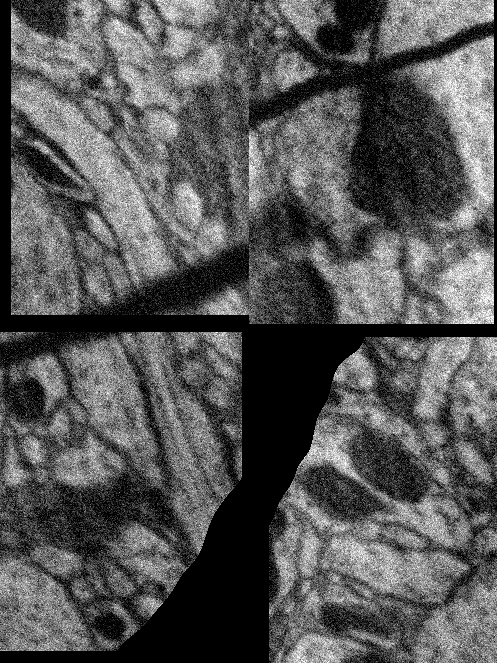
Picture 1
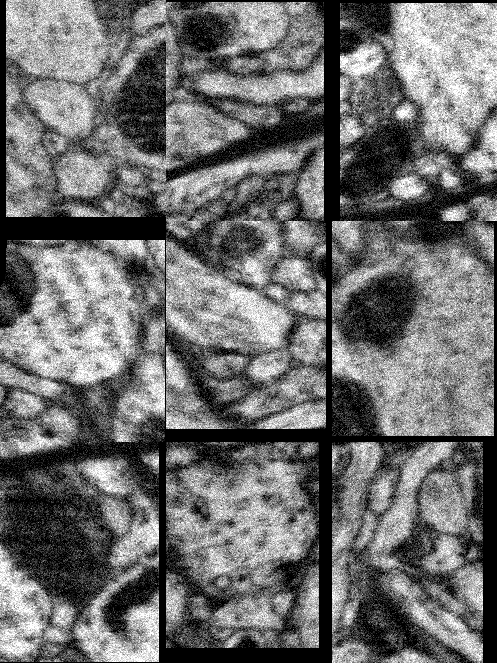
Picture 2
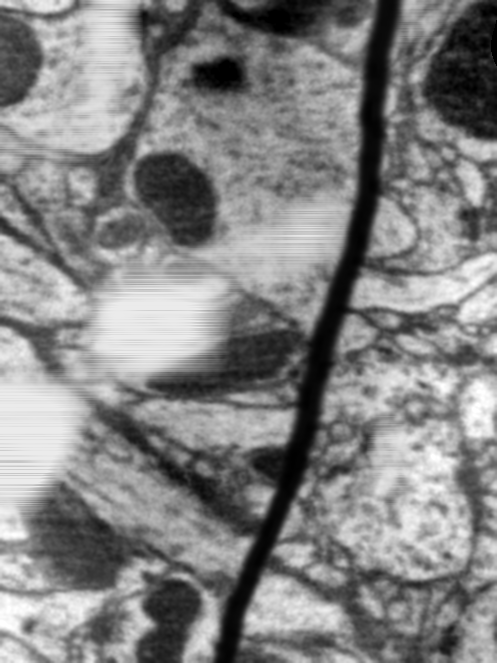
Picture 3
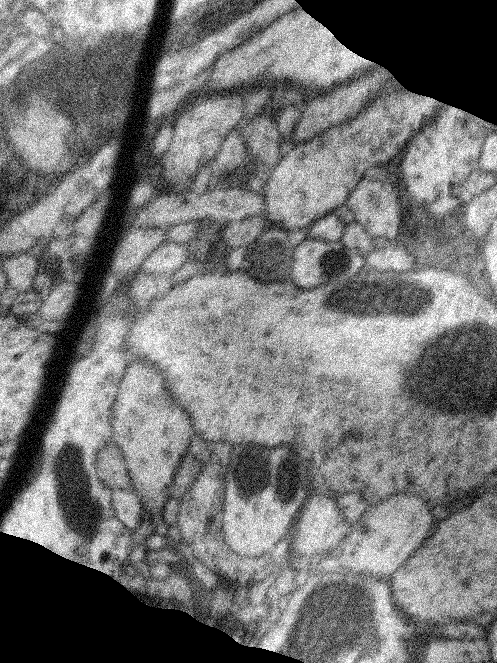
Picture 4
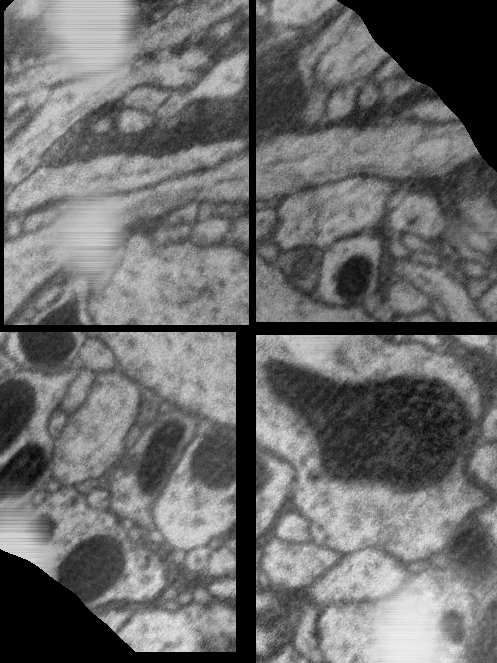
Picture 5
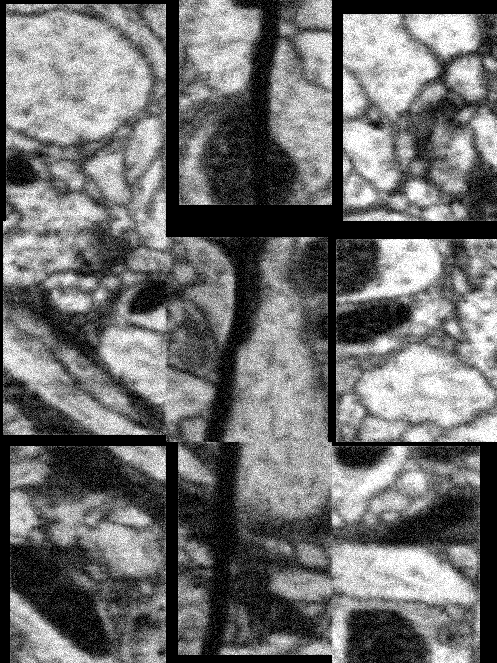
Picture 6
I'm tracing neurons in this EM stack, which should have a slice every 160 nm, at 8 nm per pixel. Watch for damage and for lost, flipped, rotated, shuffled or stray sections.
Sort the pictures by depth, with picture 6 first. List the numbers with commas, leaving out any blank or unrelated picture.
6, 5, 1, 4, 2, 3

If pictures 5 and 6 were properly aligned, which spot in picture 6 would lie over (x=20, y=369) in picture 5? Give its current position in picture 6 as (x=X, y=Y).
(x=396, y=462)

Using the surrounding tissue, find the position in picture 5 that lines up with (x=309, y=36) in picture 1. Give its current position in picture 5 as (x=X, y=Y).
(x=228, y=520)

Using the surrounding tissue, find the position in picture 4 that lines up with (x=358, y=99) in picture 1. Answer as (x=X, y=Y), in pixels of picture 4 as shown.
(x=386, y=422)

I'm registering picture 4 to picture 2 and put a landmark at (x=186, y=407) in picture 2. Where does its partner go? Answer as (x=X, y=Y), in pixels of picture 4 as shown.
(x=281, y=87)

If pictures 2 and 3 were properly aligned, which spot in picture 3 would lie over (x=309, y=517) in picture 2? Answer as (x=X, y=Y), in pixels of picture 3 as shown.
(x=463, y=540)

